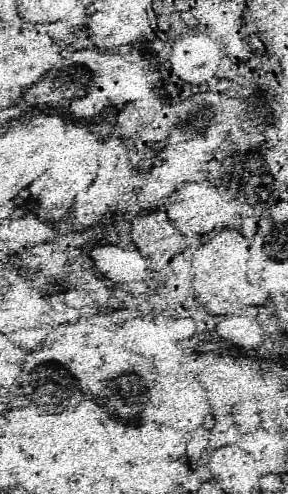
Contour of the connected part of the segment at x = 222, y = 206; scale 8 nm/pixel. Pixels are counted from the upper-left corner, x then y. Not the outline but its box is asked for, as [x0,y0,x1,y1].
[168,181,234,237]

